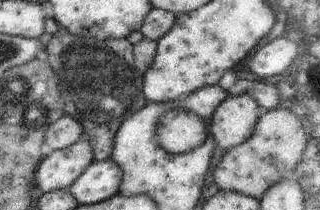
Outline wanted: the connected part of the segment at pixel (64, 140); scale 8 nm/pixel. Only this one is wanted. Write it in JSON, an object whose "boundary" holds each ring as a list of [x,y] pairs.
{"boundary":[[[63,115],[47,129],[42,153],[45,157],[49,156],[56,150],[82,140],[83,134],[84,130],[81,128],[81,124],[77,124],[77,120],[71,118],[71,116]]]}

